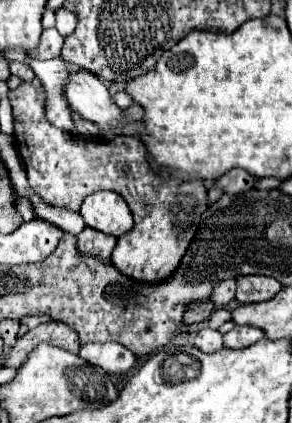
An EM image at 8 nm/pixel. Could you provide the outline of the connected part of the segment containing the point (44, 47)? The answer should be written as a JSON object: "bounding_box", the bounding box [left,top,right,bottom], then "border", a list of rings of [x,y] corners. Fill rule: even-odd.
{"bounding_box":[31,28,63,60],"border":[[[49,28],[43,30],[37,48],[31,52],[31,58],[39,58],[39,60],[59,58],[61,48],[63,48],[63,36],[57,32],[57,28]]]}

